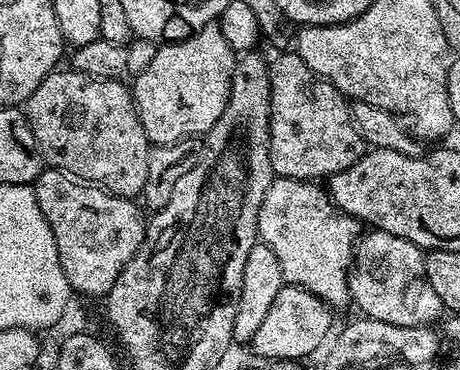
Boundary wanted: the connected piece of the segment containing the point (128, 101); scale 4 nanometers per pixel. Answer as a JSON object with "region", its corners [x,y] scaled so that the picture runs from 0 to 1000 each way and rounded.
{"region":[[[124,186],[111,192],[91,222],[83,230],[83,241],[74,241],[74,251],[65,251],[65,262],[50,281],[48,297],[52,314],[61,322],[65,349],[74,359],[74,381],[78,400],[87,408],[89,432],[107,454],[137,462],[141,473],[154,473],[176,489],[189,489],[202,500],[215,500],[230,516],[243,519],[248,527],[265,527],[272,532],[296,532],[307,524],[317,500],[317,489],[326,478],[322,462],[322,405],[326,389],[322,384],[322,365],[313,357],[313,343],[304,335],[304,308],[296,303],[296,273],[287,265],[287,251],[280,227],[261,214],[215,214],[211,203],[189,203],[163,186]]]}

